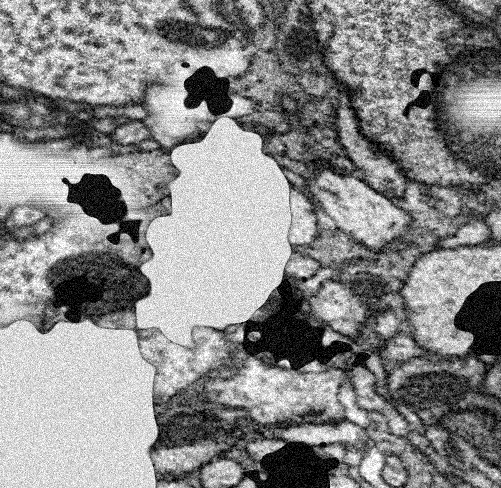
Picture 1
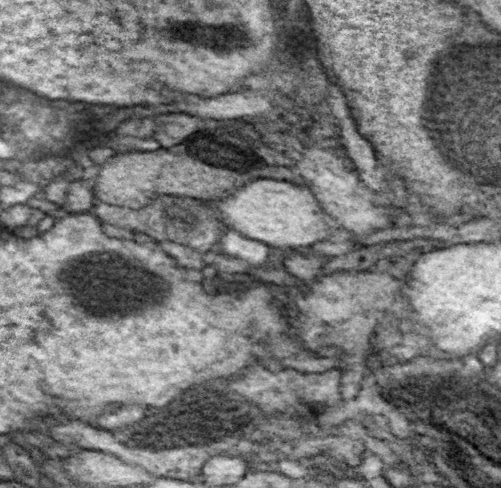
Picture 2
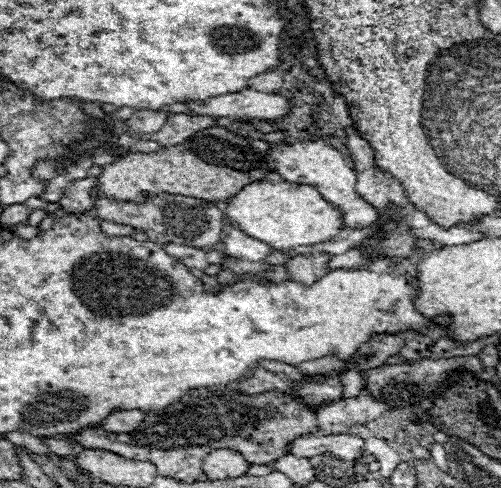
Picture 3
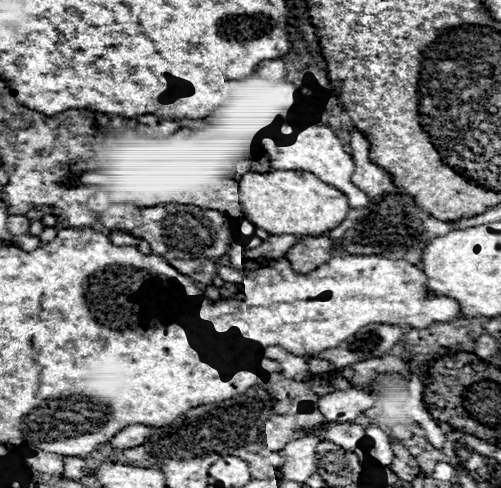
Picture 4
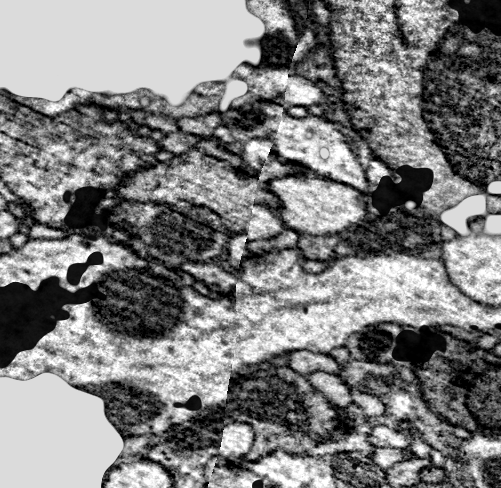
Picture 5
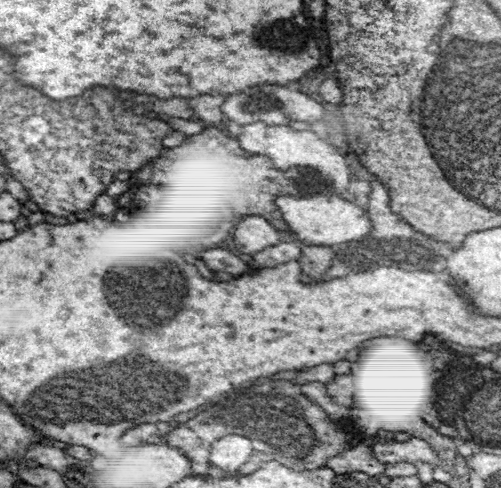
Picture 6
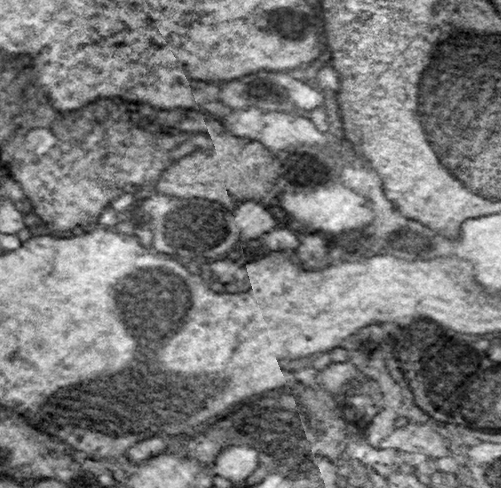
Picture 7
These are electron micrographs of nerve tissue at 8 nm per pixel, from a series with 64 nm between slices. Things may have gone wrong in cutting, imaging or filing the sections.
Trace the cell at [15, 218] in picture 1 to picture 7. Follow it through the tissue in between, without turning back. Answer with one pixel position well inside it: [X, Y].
[10, 220]

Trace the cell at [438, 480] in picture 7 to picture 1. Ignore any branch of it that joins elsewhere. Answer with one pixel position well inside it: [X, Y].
[395, 475]

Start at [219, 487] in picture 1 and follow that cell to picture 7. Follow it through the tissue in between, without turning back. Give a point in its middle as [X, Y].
[236, 463]

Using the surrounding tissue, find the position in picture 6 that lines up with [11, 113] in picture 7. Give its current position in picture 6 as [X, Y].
[6, 101]

